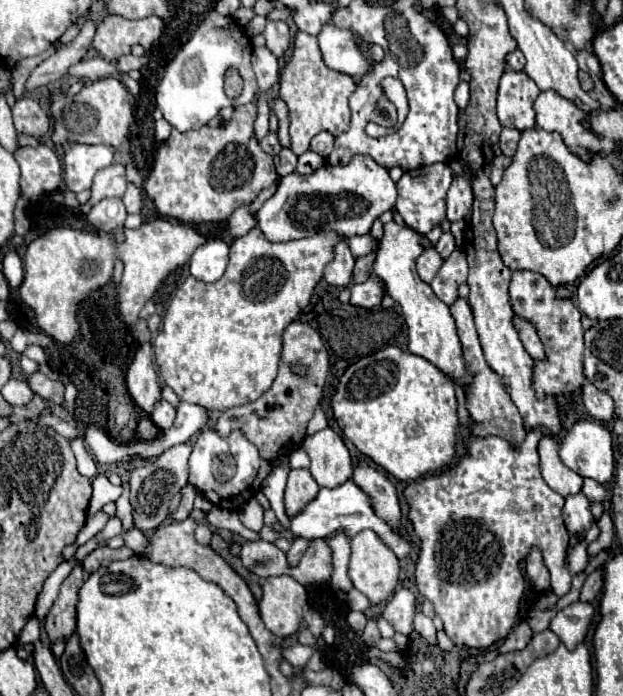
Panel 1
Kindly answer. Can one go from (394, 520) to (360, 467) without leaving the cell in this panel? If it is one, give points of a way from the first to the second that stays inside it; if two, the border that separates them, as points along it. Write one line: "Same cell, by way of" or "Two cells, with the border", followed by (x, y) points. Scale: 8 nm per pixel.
Same cell, by way of (376, 494)

